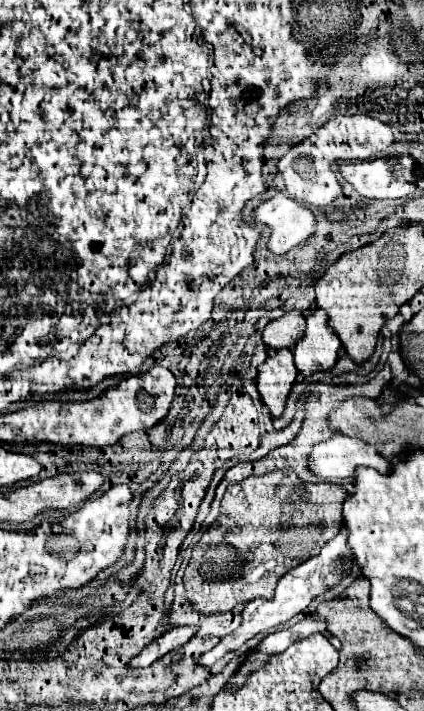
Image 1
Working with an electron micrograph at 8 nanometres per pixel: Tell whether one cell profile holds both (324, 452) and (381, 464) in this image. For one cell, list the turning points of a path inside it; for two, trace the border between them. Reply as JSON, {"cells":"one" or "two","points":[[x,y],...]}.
{"cells":"one","points":[[352,449]]}

